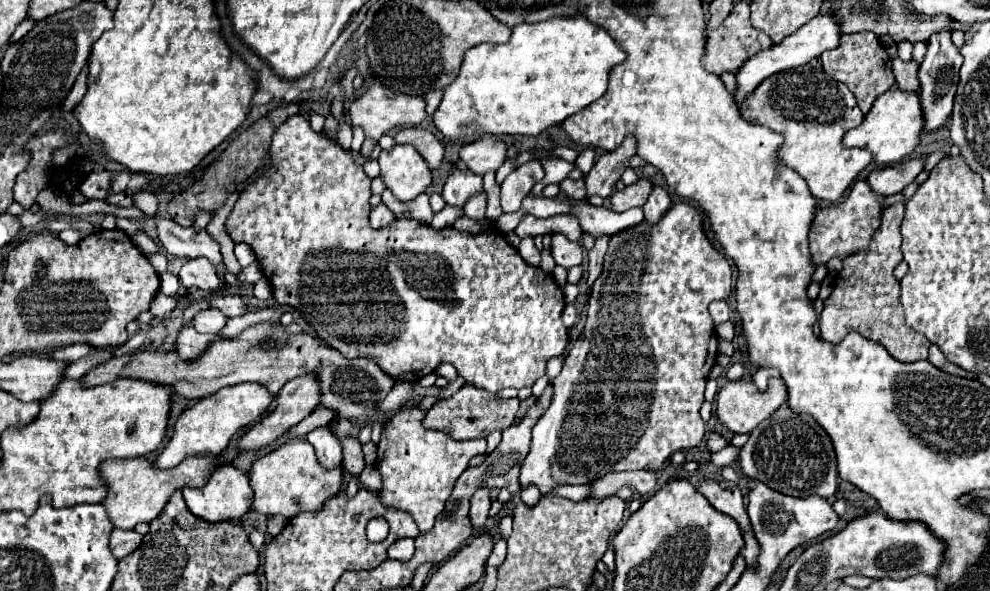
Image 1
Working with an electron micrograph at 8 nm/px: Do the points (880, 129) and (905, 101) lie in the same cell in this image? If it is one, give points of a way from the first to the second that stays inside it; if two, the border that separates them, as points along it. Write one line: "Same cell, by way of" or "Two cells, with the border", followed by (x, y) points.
Same cell, by way of (898, 115)

